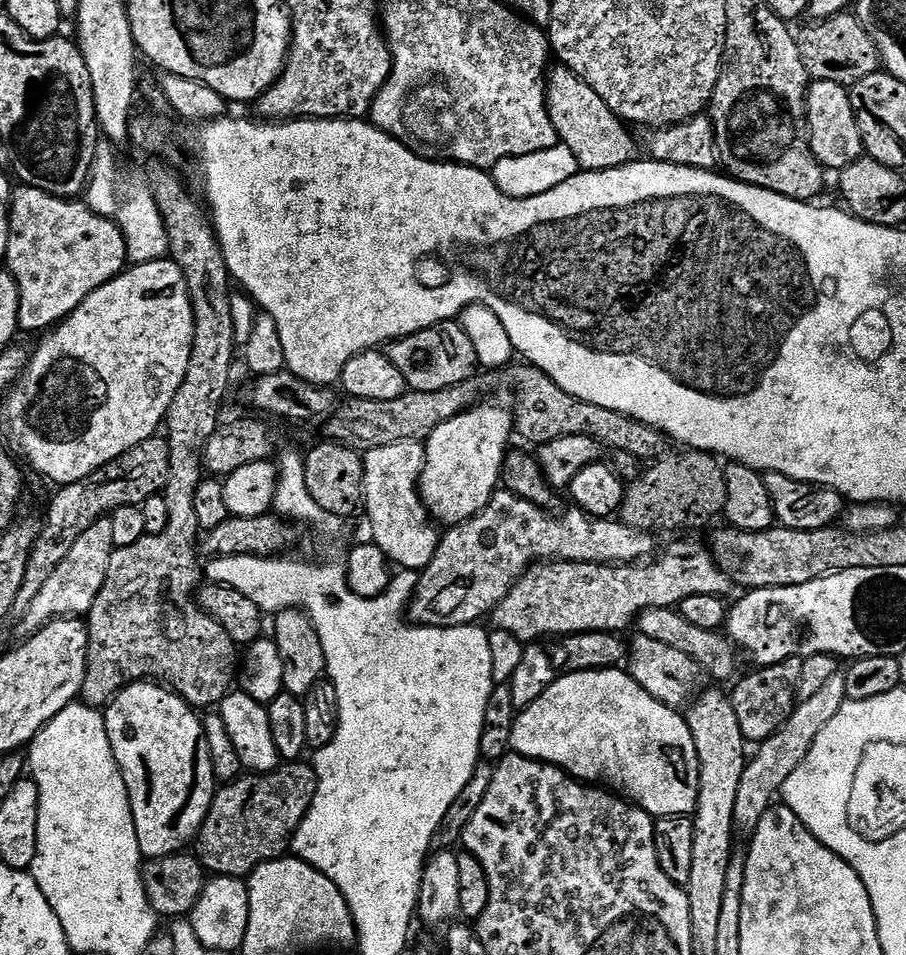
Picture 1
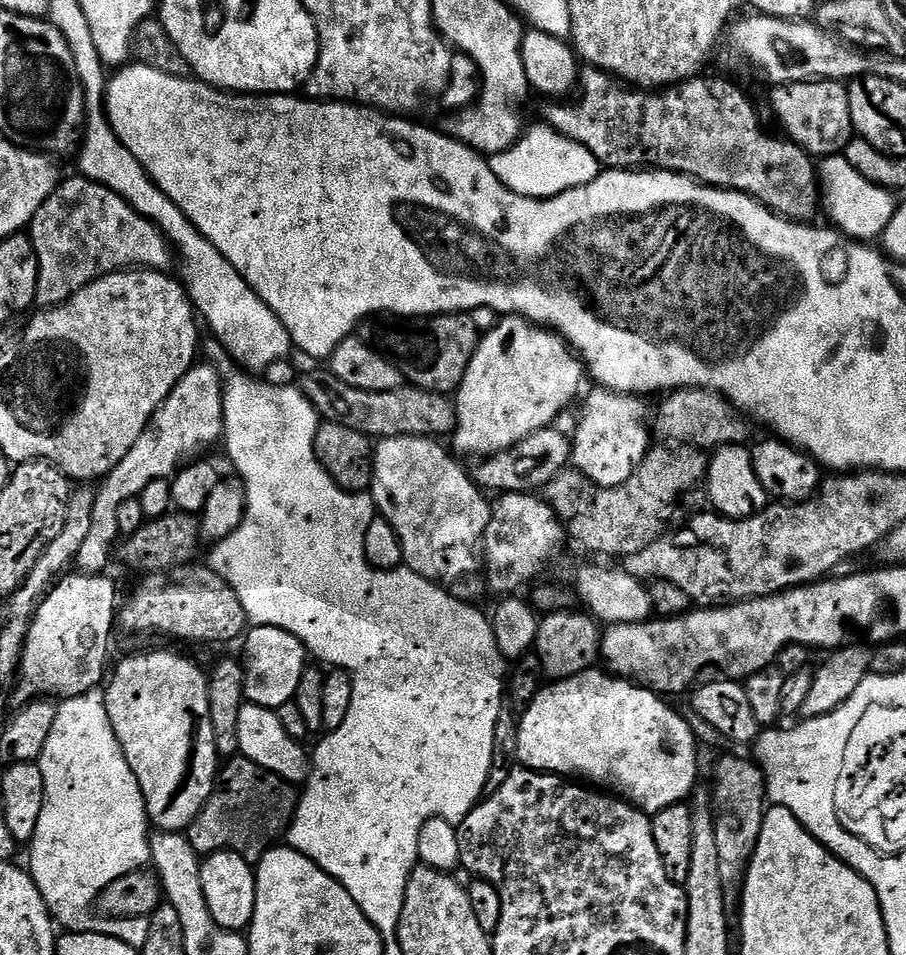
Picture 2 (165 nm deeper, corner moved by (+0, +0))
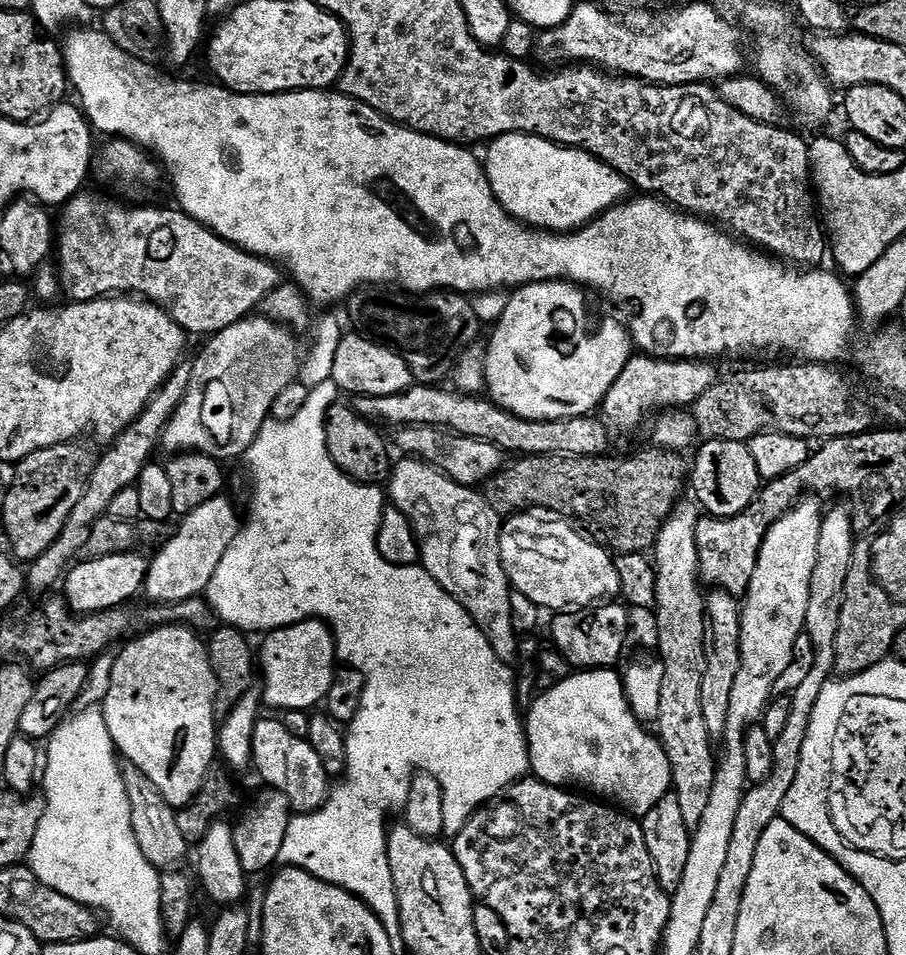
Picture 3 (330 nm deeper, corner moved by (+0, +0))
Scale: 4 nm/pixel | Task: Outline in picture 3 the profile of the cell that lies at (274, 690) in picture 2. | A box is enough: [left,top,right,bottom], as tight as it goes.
[258,620,338,712]

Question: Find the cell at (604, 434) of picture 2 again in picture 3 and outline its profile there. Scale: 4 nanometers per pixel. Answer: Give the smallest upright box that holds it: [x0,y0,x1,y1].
[602,355,716,432]

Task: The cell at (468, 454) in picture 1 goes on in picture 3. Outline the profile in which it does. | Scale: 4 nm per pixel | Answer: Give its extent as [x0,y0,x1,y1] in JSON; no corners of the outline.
[483,280,634,420]

